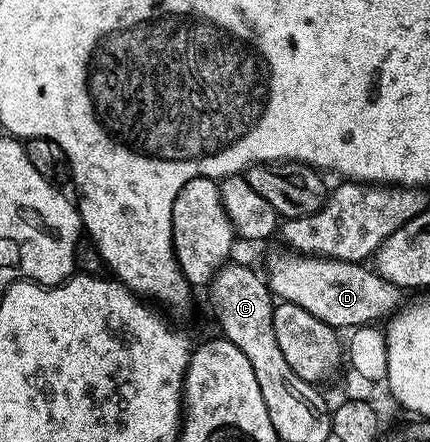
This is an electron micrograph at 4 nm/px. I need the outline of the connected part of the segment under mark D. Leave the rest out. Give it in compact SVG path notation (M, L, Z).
M277 250L267 258L265 281L272 295L280 301L298 304L305 311L313 312L313 316L317 316L317 320L325 320L325 324L336 328L379 324L390 319L402 305L402 287L385 280L378 271L364 263L283 250Z

